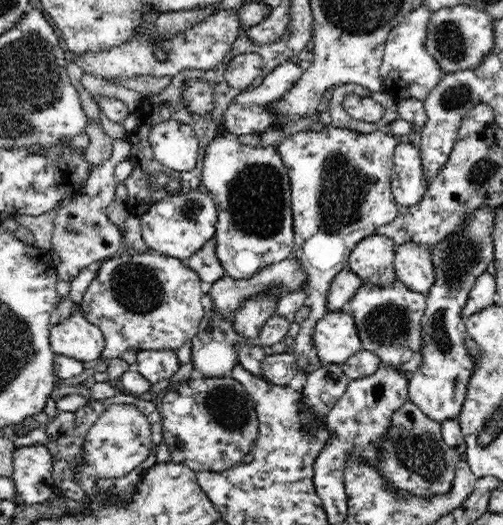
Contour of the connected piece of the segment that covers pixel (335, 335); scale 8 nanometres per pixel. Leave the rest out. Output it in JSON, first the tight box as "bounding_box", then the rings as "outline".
{"bounding_box":[311,309,361,365],"outline":[[[347,309],[329,310],[316,322],[311,336],[321,364],[342,365],[361,350],[357,325]]]}

